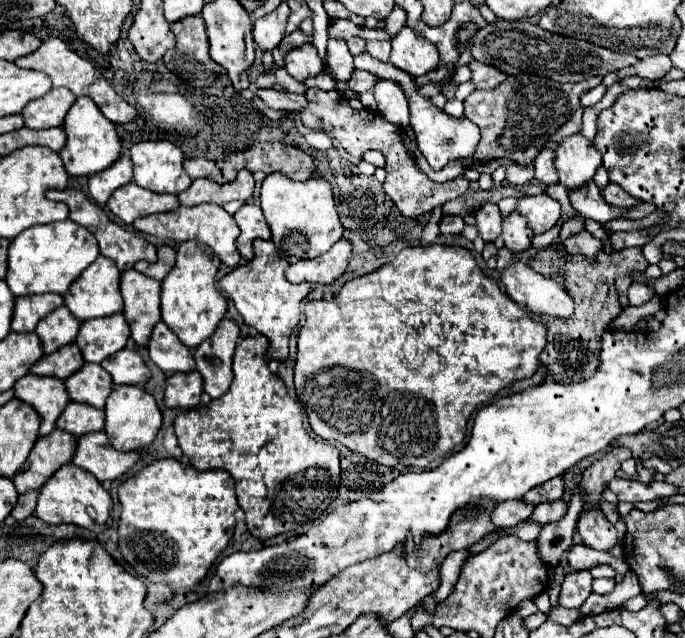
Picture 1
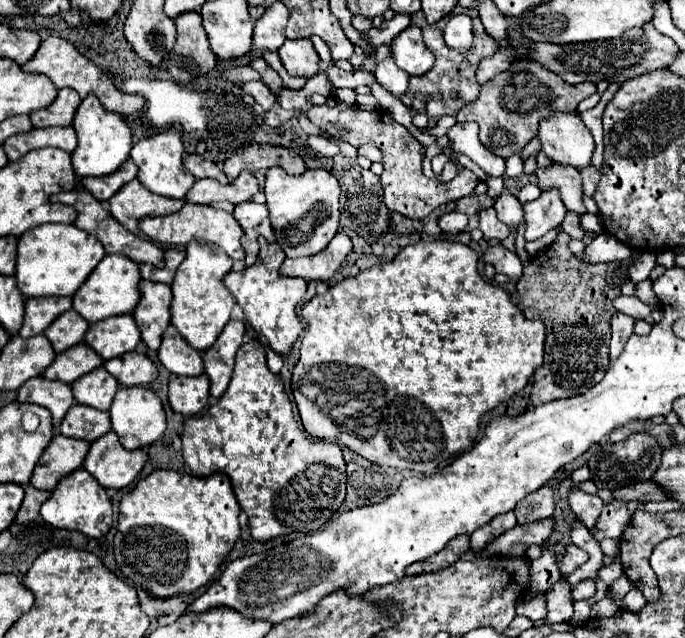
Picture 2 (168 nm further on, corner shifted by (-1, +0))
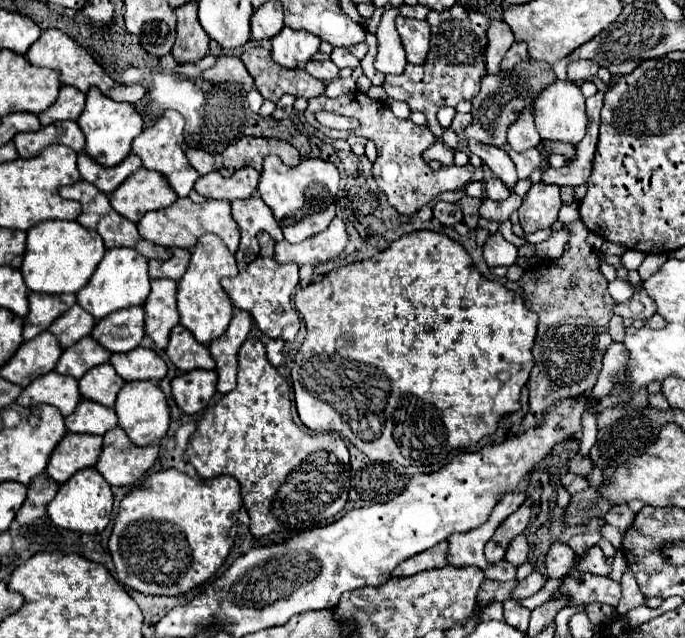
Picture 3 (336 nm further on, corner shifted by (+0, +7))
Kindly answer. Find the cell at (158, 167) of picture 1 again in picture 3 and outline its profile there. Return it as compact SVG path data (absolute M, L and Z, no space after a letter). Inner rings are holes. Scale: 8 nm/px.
M166 111L158 121L156 125L144 129L132 143L132 153L138 155L144 163L146 169L152 169L152 171L158 171L162 173L170 187L176 191L178 197L188 197L188 193L192 191L196 179L200 177L198 171L188 163L184 151L182 151L182 131L184 131L184 117L178 113L178 111Z

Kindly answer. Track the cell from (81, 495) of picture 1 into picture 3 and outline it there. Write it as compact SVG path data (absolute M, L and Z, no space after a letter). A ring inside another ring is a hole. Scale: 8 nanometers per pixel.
M80 469L60 487L58 495L48 505L48 515L62 529L92 535L92 533L104 531L104 527L108 525L110 513L112 513L112 503L114 503L114 497L112 497L110 485L104 481L104 477L100 477L100 473L96 469Z

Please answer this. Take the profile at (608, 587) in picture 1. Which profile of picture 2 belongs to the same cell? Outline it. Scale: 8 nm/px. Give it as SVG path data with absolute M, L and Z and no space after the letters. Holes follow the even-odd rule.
M617 556L617 562L615 564L611 564L611 566L605 566L605 568L601 568L599 570L599 578L607 584L607 586L611 586L619 576L623 574L623 566L621 566L621 562L619 562L619 556Z

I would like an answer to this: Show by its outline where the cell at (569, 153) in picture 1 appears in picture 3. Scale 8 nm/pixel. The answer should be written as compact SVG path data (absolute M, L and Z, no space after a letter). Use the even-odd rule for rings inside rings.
M556 79L540 97L534 101L534 119L536 119L536 129L544 141L566 141L572 145L578 145L586 133L586 105L584 105L584 95L580 87L572 81L560 81Z

